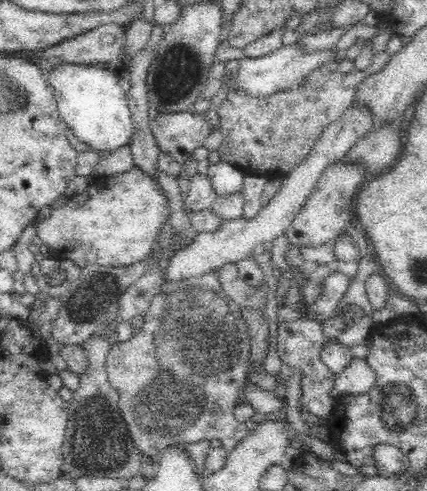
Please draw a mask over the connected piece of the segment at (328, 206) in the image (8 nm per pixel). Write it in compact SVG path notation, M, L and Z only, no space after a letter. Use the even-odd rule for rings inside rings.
M344 158L329 164L318 179L312 194L303 209L296 215L292 224L286 229L289 246L317 246L332 242L349 228L352 218L352 200L357 196L360 185L367 180L364 165L356 161L344 161Z

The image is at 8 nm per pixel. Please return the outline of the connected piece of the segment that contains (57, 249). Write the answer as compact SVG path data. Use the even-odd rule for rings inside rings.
M134 165L127 172L106 175L89 183L83 192L68 198L64 206L54 208L50 217L36 220L34 226L52 257L71 260L80 269L91 264L122 267L148 258L162 223L170 218L169 212L169 202L158 182Z

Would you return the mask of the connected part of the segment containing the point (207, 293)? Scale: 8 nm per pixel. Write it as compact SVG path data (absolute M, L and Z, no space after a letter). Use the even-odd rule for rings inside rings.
M206 272L204 276L180 282L164 281L148 314L143 316L144 326L134 332L130 340L111 346L105 362L108 380L118 391L119 408L132 442L141 455L155 462L155 466L160 462L162 449L172 444L185 447L198 440L217 440L224 450L231 451L248 436L248 428L233 414L251 356L248 326L242 321L239 310L239 306L225 295L218 272Z

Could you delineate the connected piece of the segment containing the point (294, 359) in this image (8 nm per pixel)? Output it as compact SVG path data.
M301 317L296 322L288 323L280 323L280 319L278 319L277 346L281 362L301 371L302 395L299 401L301 405L313 416L328 418L332 416L335 407L335 399L330 396L335 374L321 360L322 347L327 341L330 341L323 335L322 327L322 324L310 321L307 317Z

